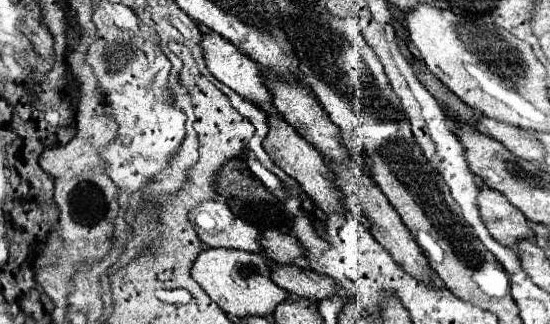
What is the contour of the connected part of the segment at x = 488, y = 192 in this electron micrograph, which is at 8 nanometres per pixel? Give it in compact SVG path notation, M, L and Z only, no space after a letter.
M480 188L478 208L488 232L494 236L494 240L498 240L504 246L514 248L518 240L524 240L532 234L526 216L492 188Z

